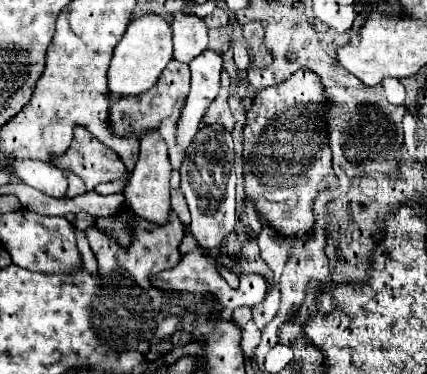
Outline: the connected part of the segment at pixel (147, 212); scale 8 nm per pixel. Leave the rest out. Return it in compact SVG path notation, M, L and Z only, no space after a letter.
M157 130L145 132L141 136L141 152L139 160L131 172L131 180L125 188L125 202L133 212L149 222L155 224L167 224L171 214L171 202L169 202L169 178L171 178L171 164L167 158L167 144L159 136Z

